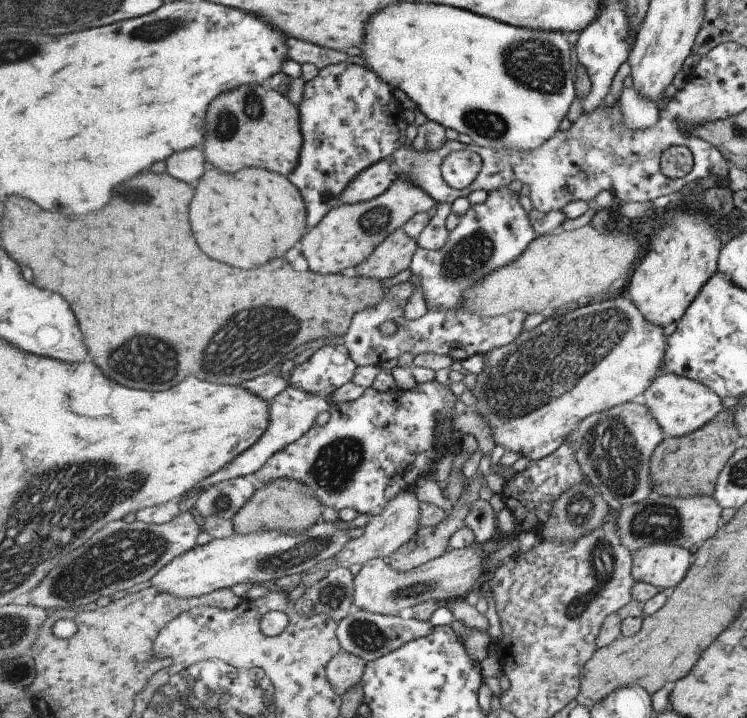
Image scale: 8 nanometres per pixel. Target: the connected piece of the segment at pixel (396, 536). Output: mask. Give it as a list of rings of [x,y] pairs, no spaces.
[[[412,490],[403,491],[395,496],[387,506],[385,512],[377,518],[372,518],[365,523],[364,532],[360,537],[353,539],[333,556],[334,567],[351,568],[351,566],[365,566],[373,558],[388,560],[389,557],[400,550],[404,544],[415,538],[422,528],[419,526],[419,499]]]

